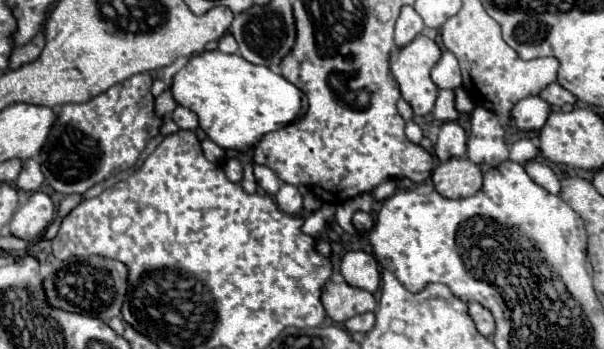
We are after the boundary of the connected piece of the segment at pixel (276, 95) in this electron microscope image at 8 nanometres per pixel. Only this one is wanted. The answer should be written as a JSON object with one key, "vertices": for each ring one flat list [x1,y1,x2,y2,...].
{"vertices":[[204,50,192,56,188,64,172,78,170,92,174,100,198,114,200,128,222,148,252,148,266,132,280,130,300,114,302,92,268,66,256,66,242,60,240,54]]}

